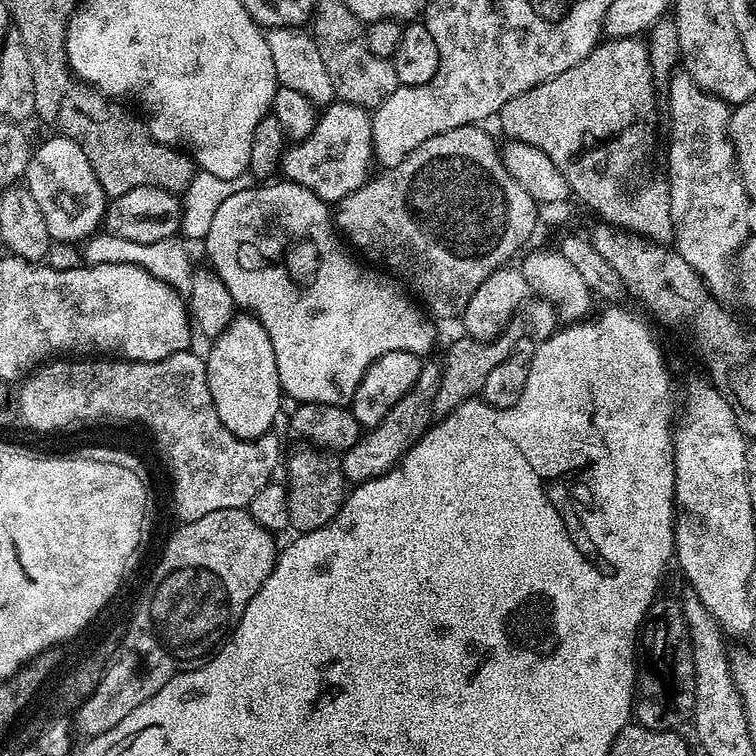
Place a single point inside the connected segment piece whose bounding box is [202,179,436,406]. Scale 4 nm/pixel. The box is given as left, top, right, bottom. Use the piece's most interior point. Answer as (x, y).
(275, 249)

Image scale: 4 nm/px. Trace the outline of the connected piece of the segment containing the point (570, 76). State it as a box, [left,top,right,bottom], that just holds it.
[498,36,658,166]

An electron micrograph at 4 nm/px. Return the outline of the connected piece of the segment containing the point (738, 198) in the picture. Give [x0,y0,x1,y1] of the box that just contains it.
[666,70,750,306]

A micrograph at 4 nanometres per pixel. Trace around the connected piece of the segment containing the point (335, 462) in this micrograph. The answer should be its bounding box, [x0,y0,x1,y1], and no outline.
[286,446,346,534]

